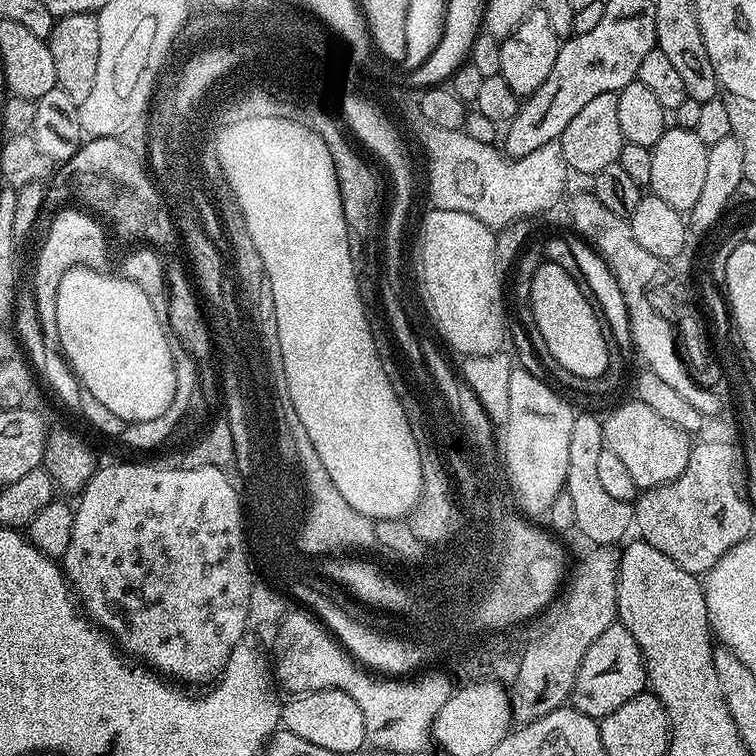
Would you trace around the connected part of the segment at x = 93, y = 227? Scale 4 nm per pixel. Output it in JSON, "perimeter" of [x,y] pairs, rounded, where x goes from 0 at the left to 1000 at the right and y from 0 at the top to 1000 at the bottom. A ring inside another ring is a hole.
{"perimeter":[[[99,272],[86,274],[81,280],[85,280],[81,286],[70,288],[69,298],[65,299],[63,308],[58,312],[58,324],[54,325],[53,335],[48,339],[45,390],[50,405],[50,421],[61,437],[71,437],[77,431],[74,390],[77,389],[77,373],[82,373],[82,362],[87,362],[87,357],[102,347],[110,345],[106,343],[110,341],[115,328],[138,328],[143,323],[134,292],[123,284]]]}

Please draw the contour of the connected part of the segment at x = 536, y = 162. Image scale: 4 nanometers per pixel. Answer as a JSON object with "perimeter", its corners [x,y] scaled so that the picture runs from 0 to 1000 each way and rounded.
{"perimeter":[[[562,168],[560,173],[561,196],[566,200],[566,259],[571,263],[571,275],[606,278],[611,283],[632,288],[632,294],[648,303],[660,304],[679,296],[681,291],[714,286],[718,280],[728,279],[741,263],[747,263],[746,247],[751,243],[754,224],[743,209],[743,193],[738,188],[716,193],[713,198],[706,198],[702,208],[692,206],[679,212],[676,206],[667,205],[656,190],[627,188],[627,183],[622,183],[611,172],[602,175]]]}

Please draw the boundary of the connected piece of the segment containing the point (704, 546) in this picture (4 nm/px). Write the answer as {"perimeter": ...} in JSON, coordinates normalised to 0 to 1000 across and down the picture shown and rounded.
{"perimeter":[[[958,582],[917,586],[913,611],[897,632],[845,652],[839,667],[839,698],[845,713],[865,722],[865,728],[876,728],[902,754],[938,757],[966,722],[976,722],[997,704],[997,669],[974,636],[974,608],[976,614],[975,594]]]}

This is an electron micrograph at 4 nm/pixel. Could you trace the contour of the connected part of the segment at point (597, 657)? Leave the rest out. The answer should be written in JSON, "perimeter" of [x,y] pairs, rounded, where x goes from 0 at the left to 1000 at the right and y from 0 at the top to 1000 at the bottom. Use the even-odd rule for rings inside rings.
{"perimeter":[[[816,823],[807,827],[775,860],[775,870],[770,870],[770,881],[765,886],[765,897],[757,909],[755,930],[770,944],[784,950],[798,950],[812,944],[823,929],[833,929],[854,910],[854,885],[847,864],[844,849],[839,849],[839,839]]]}

